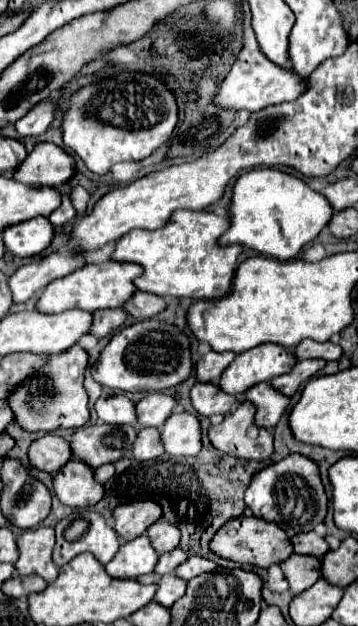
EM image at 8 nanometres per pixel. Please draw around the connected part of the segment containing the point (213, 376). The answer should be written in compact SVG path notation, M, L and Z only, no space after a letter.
M207 352L201 360L199 360L199 368L195 366L197 378L201 382L217 382L223 374L223 370L235 360L235 352Z

